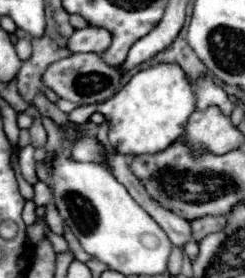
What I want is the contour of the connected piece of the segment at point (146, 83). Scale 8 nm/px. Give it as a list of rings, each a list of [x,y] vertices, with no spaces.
[[[157,64],[137,72],[113,98],[93,105],[74,109],[69,120],[80,125],[86,122],[86,111],[101,112],[109,122],[109,144],[119,154],[141,156],[159,154],[169,148],[183,132],[189,114],[195,110],[195,98],[185,72],[175,64]]]

